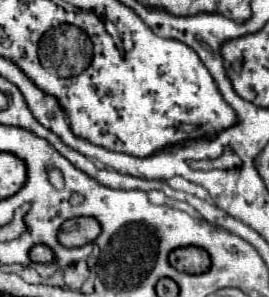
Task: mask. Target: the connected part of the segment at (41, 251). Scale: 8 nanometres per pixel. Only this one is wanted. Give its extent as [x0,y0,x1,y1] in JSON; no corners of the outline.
[30,244,54,264]

